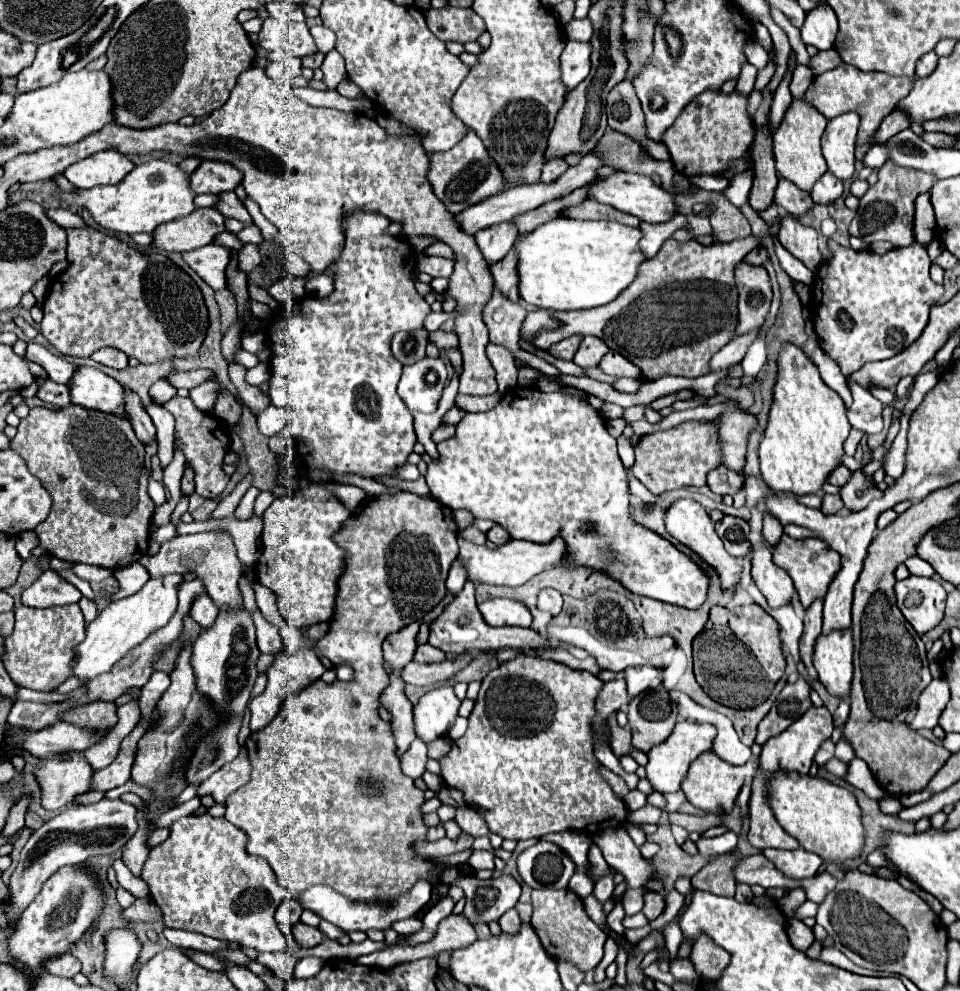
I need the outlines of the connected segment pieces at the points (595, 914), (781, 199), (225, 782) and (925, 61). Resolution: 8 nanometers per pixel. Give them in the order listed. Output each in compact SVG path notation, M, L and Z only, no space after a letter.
M587 896L587 898L583 900L583 904L585 904L585 910L587 910L587 914L591 916L591 920L595 920L601 928L605 928L605 914L603 914L603 906L601 906L593 896Z
M781 178L779 186L775 190L775 202L789 214L793 216L803 216L813 210L813 200L809 192L801 192L793 182Z
M241 748L241 754L225 764L225 768L217 770L217 774L209 776L201 786L199 786L199 796L213 796L215 802L225 802L237 788L245 786L251 776L251 760L247 756L247 748Z
M927 52L927 54L921 56L921 60L917 62L917 78L929 76L935 68L937 68L937 54L935 54L935 52Z

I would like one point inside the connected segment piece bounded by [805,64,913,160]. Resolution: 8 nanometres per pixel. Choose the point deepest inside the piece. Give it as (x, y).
(872, 95)

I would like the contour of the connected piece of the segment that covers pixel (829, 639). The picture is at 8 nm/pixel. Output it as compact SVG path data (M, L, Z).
M851 628L845 632L829 632L821 634L815 642L815 652L813 652L813 666L819 674L821 684L835 696L845 698L849 696L851 688L851 676L853 676L853 634Z

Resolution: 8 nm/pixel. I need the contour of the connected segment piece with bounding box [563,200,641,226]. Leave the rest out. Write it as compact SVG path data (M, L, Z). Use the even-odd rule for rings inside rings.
M585 200L581 206L567 208L567 210L563 210L563 216L571 216L571 218L579 218L579 220L615 220L625 226L639 226L641 224L641 220L637 220L635 216L629 216L625 212L619 212L615 208L599 204L595 200Z

